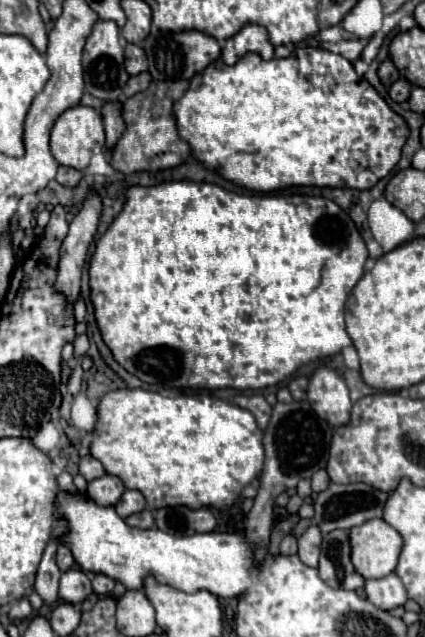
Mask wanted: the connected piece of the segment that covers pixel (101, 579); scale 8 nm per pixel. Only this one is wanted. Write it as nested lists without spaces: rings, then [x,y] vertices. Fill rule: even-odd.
[[[96,574],[96,578],[92,580],[92,588],[98,596],[110,596],[114,590],[114,580],[104,574]]]

